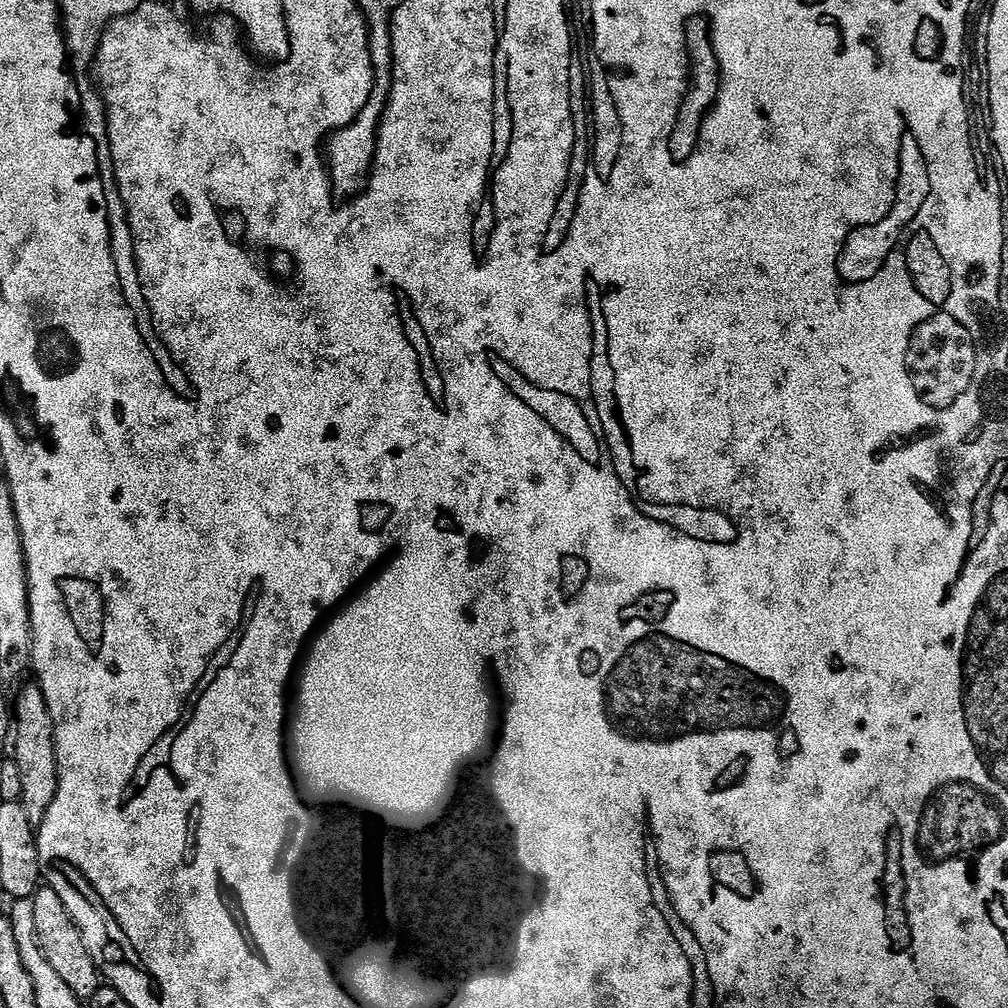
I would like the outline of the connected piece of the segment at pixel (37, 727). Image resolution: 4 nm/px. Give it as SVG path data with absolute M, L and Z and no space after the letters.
M25 683L19 689L21 692L14 696L14 727L10 737L10 748L16 751L14 759L18 771L22 773L20 805L26 810L26 818L30 818L33 826L38 826L46 818L46 810L50 810L50 802L54 802L54 794L58 794L58 762L56 735L44 691L39 683L31 683Z

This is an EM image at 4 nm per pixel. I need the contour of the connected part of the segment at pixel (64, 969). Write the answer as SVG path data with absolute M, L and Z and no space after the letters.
M47 886L37 888L32 901L38 942L42 946L46 962L50 962L50 967L60 975L62 982L66 982L66 986L70 986L70 990L74 990L74 994L81 1002L91 1000L95 992L102 987L100 968L94 962L74 918L70 918L70 910L66 910L62 898L58 898L58 894L54 894L54 890Z

